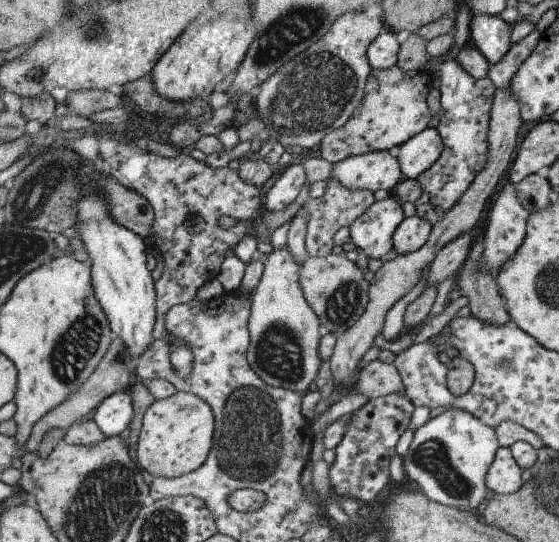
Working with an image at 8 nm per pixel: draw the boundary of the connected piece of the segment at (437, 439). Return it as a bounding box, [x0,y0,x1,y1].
[403,407,498,509]

